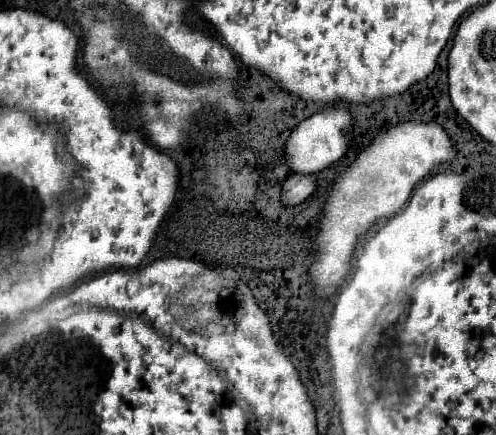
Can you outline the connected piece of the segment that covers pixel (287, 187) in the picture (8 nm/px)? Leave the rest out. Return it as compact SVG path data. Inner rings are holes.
M290 174L284 182L282 198L286 204L298 204L306 200L316 188L316 180L312 174Z

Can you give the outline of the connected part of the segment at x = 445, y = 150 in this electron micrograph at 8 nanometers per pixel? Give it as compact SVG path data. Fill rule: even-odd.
M404 122L378 136L370 144L370 148L366 148L350 164L348 172L336 180L336 186L328 198L318 236L320 258L310 266L310 276L320 298L330 298L344 282L358 234L362 234L376 218L388 218L396 210L400 210L416 184L424 176L428 176L434 166L440 166L442 162L450 162L454 158L456 152L442 126L434 122Z

